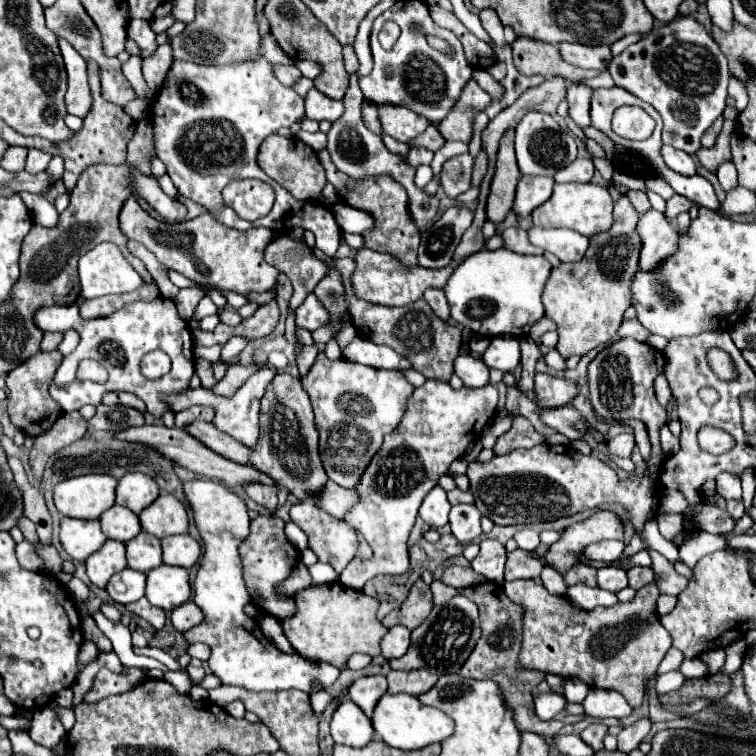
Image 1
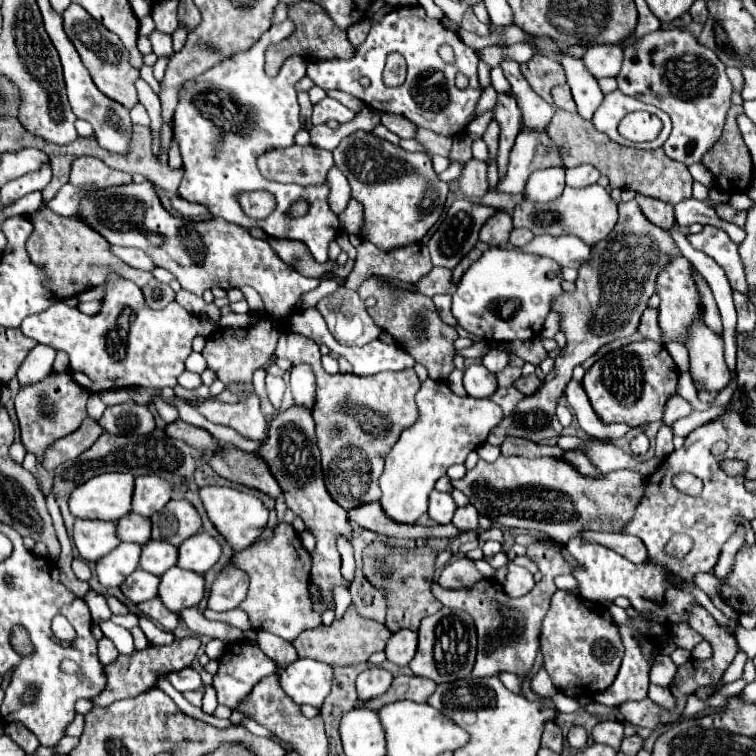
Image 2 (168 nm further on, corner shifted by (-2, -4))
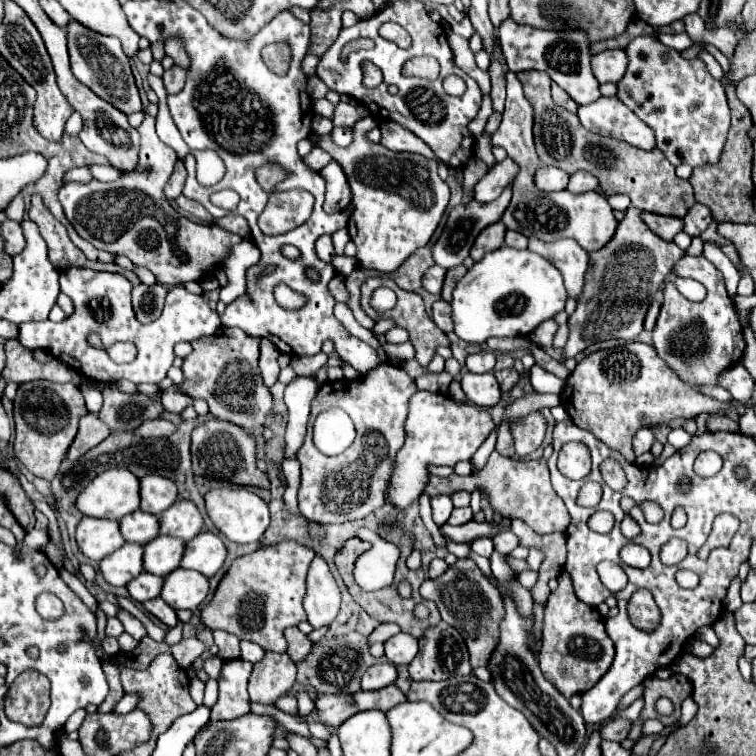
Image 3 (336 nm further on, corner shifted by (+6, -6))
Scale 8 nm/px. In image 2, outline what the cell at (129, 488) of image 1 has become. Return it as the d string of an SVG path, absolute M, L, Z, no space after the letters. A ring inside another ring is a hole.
M145 475L135 479L135 491L131 511L143 517L151 517L171 501L171 485L157 475Z

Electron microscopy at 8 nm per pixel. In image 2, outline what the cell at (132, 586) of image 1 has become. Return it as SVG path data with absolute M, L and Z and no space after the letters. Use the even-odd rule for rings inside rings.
M143 569L133 571L123 583L121 583L121 591L123 595L133 601L135 605L141 601L149 601L153 597L157 597L157 585L159 585L159 577L149 575Z

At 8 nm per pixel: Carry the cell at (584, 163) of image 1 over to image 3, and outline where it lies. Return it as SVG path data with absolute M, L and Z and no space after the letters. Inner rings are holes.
M585 171L573 173L569 179L569 185L567 185L567 191L571 191L571 193L587 193L587 191L595 191L595 189L599 189L599 181L591 173L585 173Z

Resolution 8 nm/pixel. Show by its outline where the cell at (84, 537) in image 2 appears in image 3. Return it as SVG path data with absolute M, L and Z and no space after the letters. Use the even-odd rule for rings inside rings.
M83 517L81 525L77 525L75 537L83 555L87 555L93 561L101 561L125 543L119 531L119 521L95 517Z

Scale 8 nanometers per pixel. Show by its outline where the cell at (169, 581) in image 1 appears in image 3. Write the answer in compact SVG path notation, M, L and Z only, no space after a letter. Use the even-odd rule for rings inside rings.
M175 569L165 577L161 597L173 609L191 609L195 611L209 593L209 581L199 571Z

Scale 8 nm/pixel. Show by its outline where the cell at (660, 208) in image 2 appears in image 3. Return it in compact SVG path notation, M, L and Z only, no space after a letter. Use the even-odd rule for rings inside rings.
M643 213L641 215L643 217L643 221L647 223L647 227L655 233L655 235L659 235L661 239L665 239L665 241L673 241L673 237L679 233L679 231L683 231L683 219L675 219L675 217L661 217L661 215L657 215L657 213Z

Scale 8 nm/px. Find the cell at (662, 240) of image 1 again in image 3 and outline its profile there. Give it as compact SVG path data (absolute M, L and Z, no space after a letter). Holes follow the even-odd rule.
M685 255L677 265L675 265L675 273L679 277L691 277L695 281L701 281L707 287L707 297L701 303L693 303L689 299L685 299L677 289L663 289L663 305L661 305L661 313L657 319L657 325L653 329L653 347L657 349L657 355L679 375L679 379L683 383L687 383L693 389L699 389L703 385L717 385L717 377L729 369L731 365L737 365L743 357L745 351L745 339L743 339L743 329L741 329L741 321L739 315L735 311L733 301L727 295L725 283L721 273L705 259L705 257L691 257Z

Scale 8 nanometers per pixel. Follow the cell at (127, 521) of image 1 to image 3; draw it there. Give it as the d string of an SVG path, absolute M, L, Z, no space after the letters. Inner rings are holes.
M135 511L121 519L121 533L125 541L145 545L159 535L159 519L145 511Z

